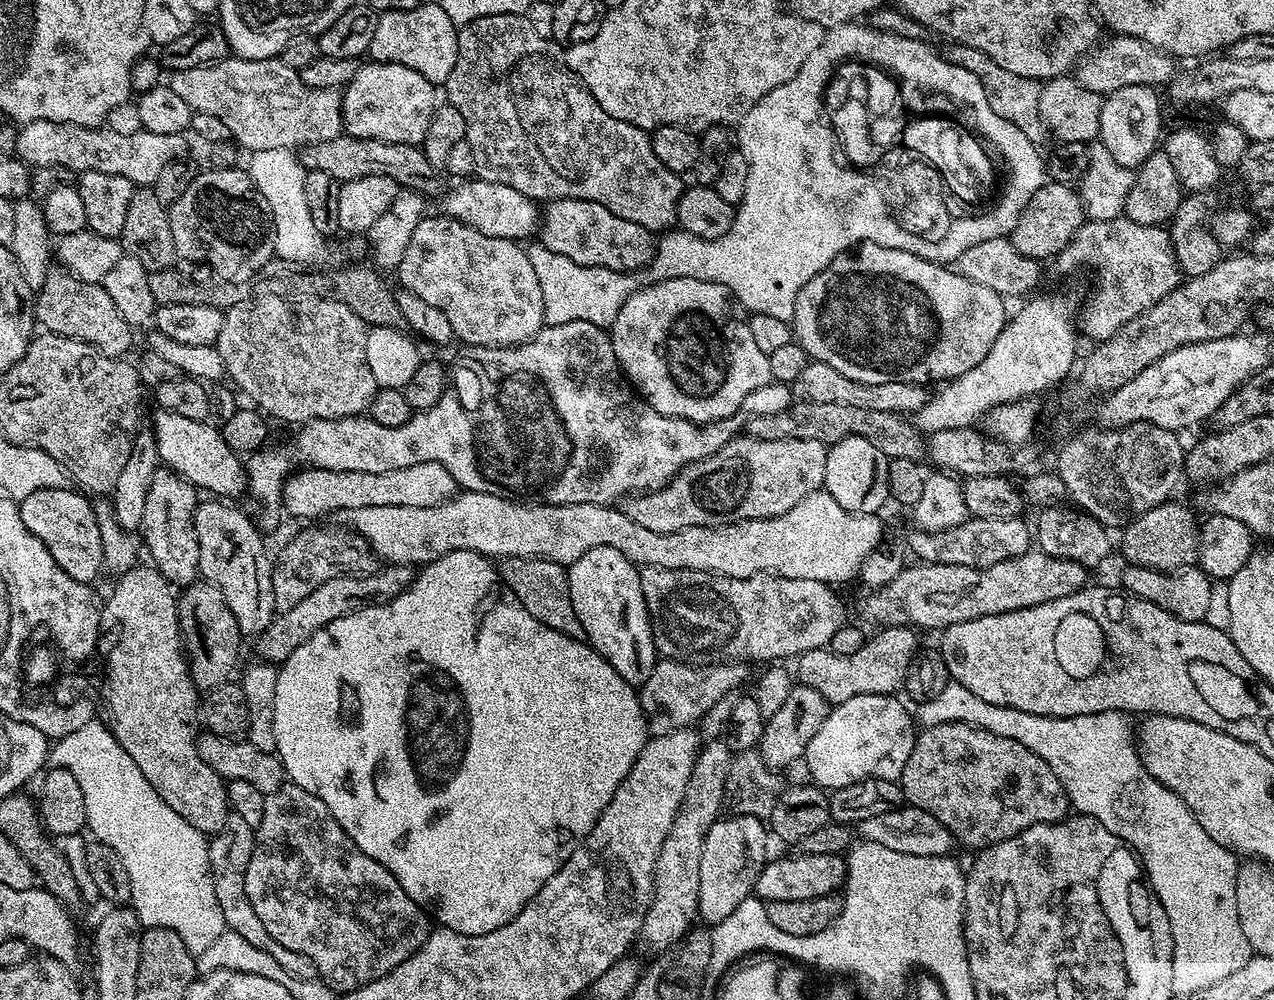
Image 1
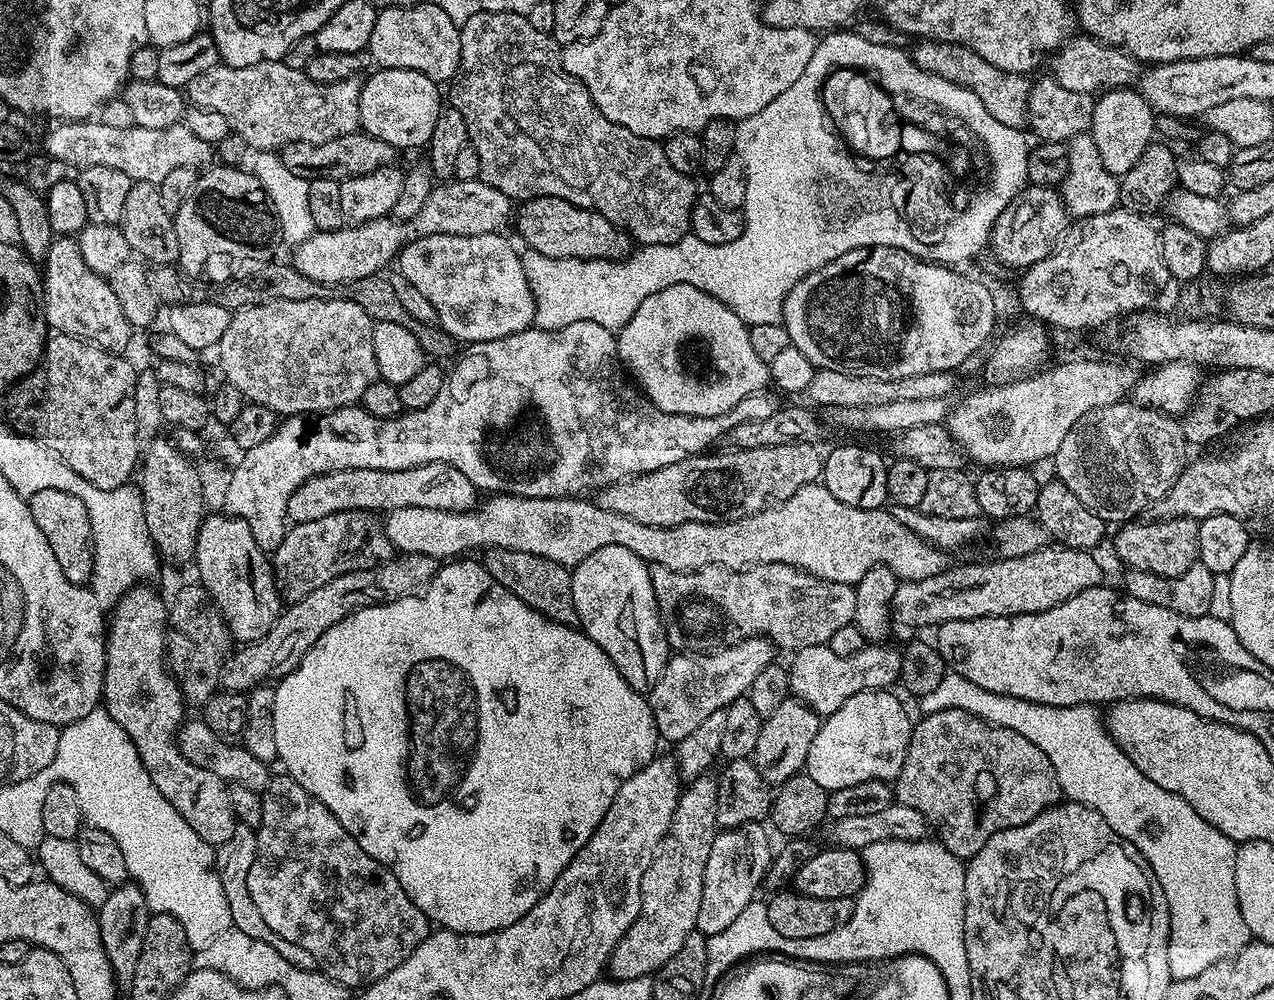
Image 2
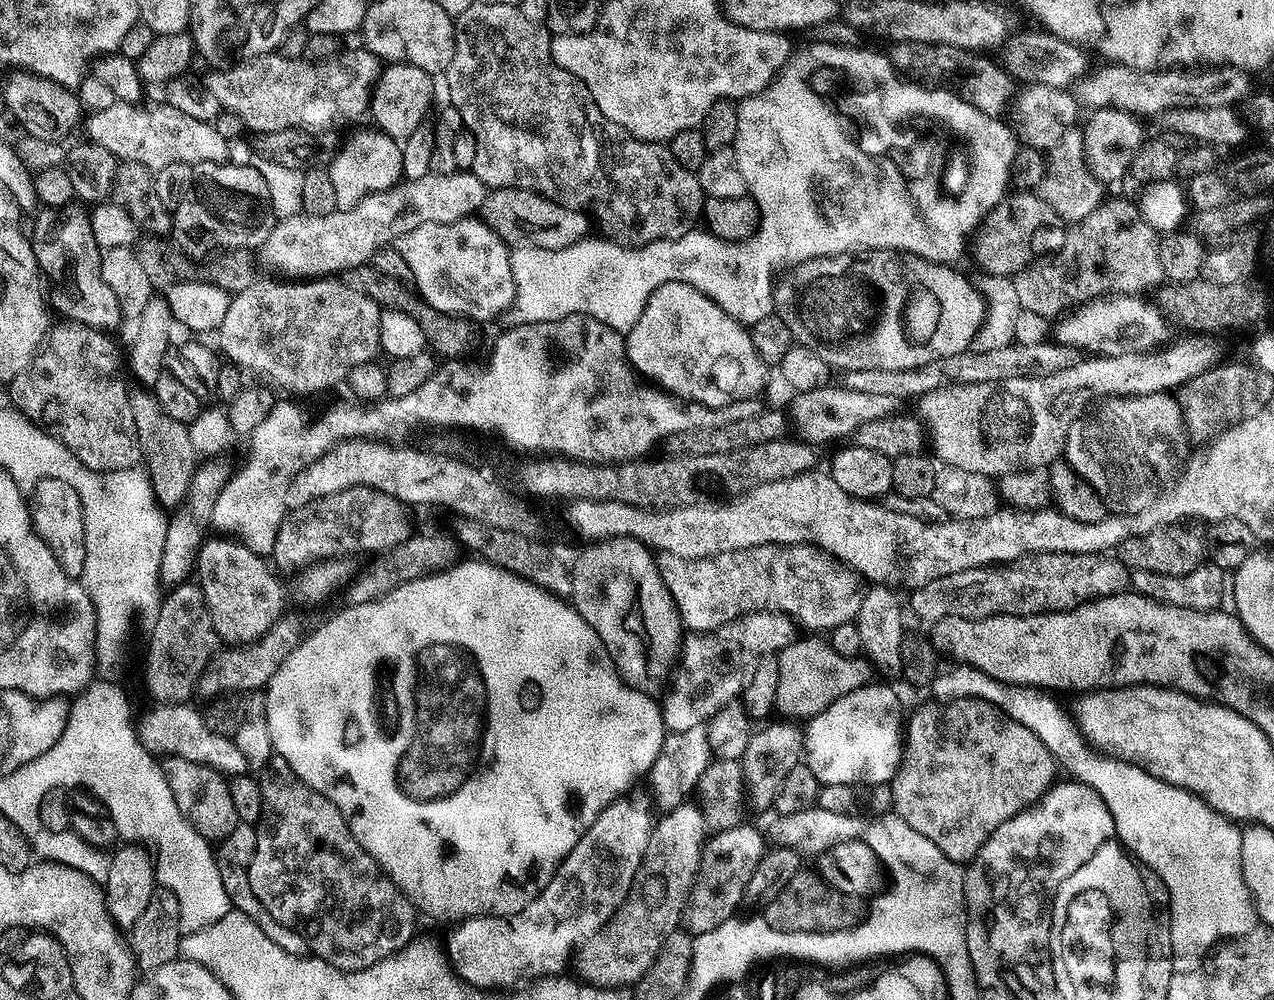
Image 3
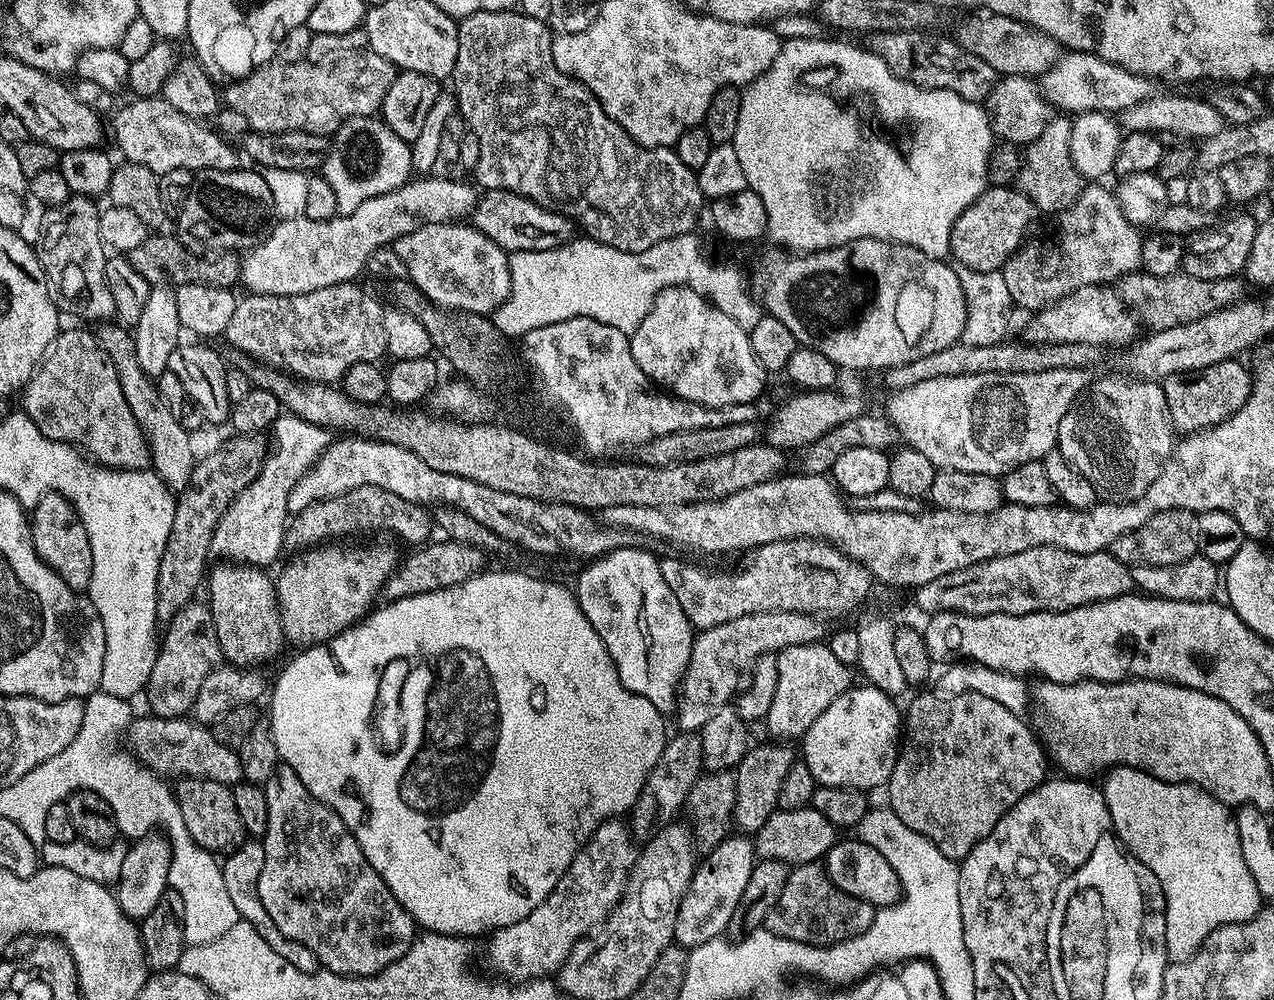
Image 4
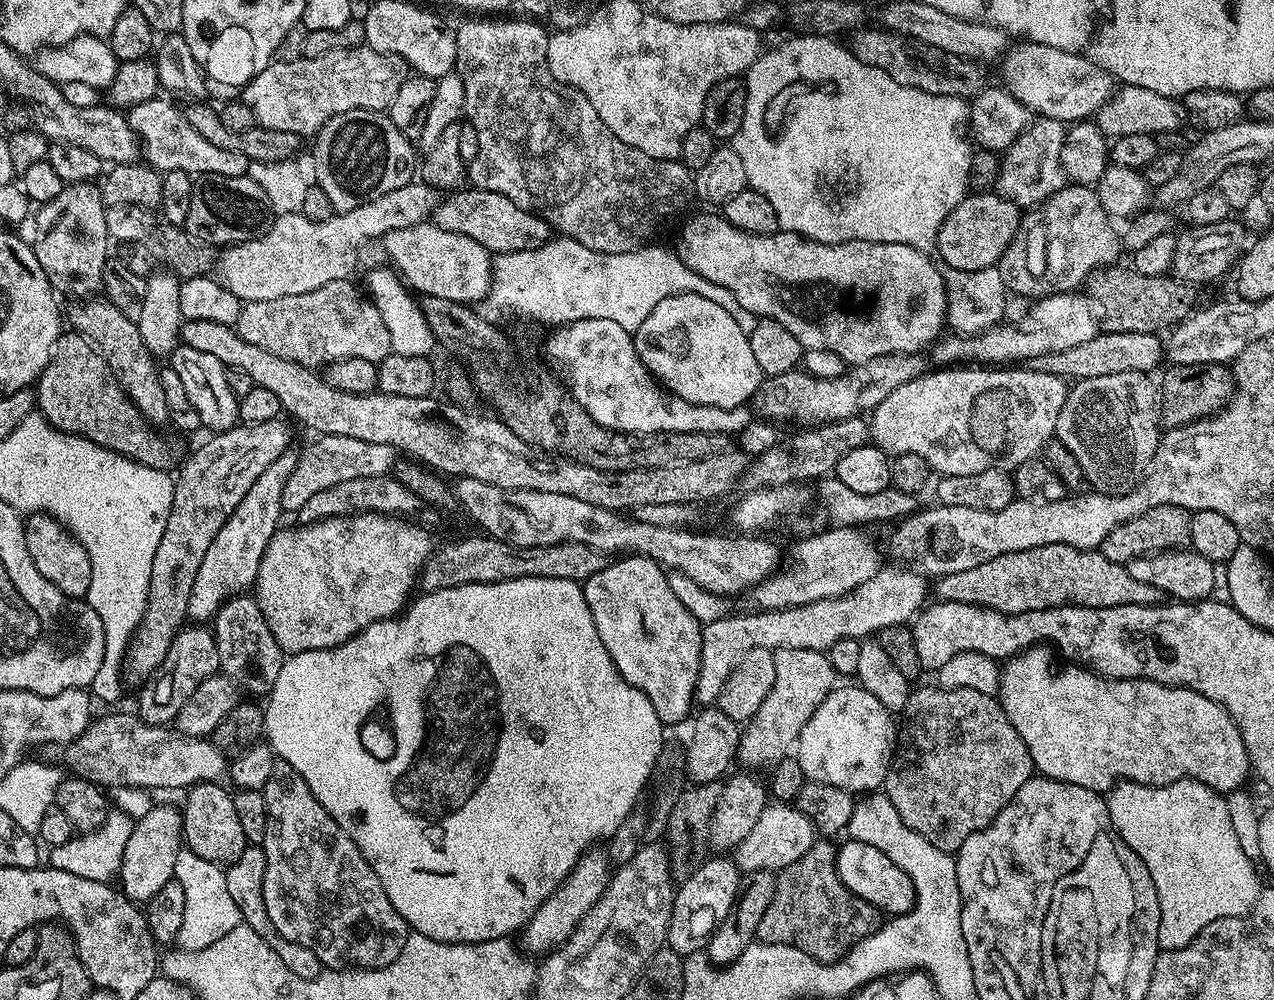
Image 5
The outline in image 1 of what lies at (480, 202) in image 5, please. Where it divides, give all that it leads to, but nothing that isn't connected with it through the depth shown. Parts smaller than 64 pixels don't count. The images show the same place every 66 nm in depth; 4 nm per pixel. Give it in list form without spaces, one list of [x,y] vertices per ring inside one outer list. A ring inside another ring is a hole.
[[[582,198],[547,201],[540,213],[538,240],[539,243],[546,246],[546,250],[554,250],[554,254],[562,254],[562,258],[570,258],[570,262],[578,262],[578,266],[598,266],[606,270],[633,274],[647,269],[648,265],[652,263],[657,245],[653,233],[638,226],[638,222],[626,222],[626,218],[618,218],[618,214],[610,214],[610,210],[606,210],[606,206]]]

